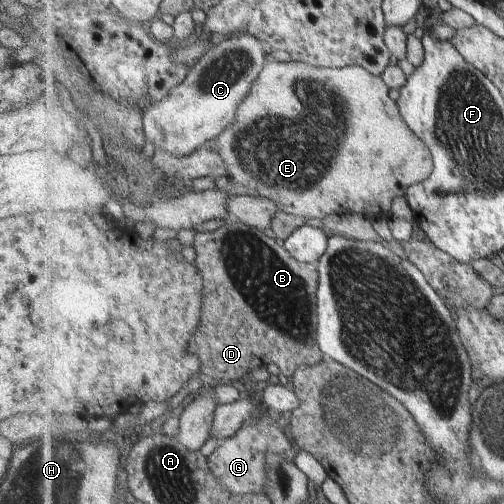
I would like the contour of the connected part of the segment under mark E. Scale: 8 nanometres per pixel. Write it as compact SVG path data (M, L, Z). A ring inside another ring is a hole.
M293 60L289 62L267 62L258 80L255 81L252 93L246 98L246 102L238 110L238 121L220 136L221 142L217 138L214 144L220 150L228 166L229 179L232 182L237 182L248 188L257 190L260 195L272 199L277 204L277 208L281 210L280 213L284 214L284 217L291 214L294 216L303 216L306 219L320 218L323 220L326 216L332 214L359 213L373 222L377 219L388 218L393 200L397 197L405 197L407 189L411 185L423 182L423 180L429 178L431 173L434 172L434 156L431 149L423 142L422 138L419 138L419 135L416 136L412 128L407 124L402 112L399 110L396 99L389 96L389 92L391 92L389 88L390 86L384 81L381 75L373 74L363 65L351 65L338 69L314 67L309 63L303 64L303 61ZM315 74L321 74L325 78L325 82L323 80L319 82L318 79L315 79ZM299 80L307 80L307 82L301 82L301 84L309 84L309 88L305 88L305 90L299 92L299 86L295 86L295 84L299 84Z

